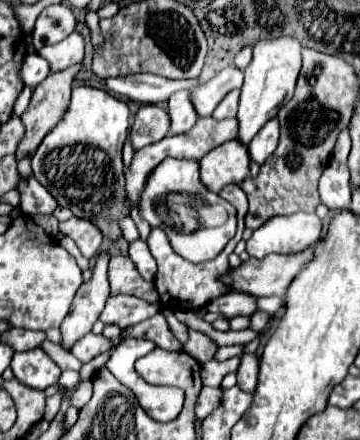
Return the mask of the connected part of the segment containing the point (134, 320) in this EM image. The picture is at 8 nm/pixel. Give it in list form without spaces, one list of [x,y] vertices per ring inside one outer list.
[[[113,296],[107,300],[105,310],[101,312],[103,324],[117,324],[121,330],[135,326],[161,310],[161,304],[147,304],[137,296]]]

